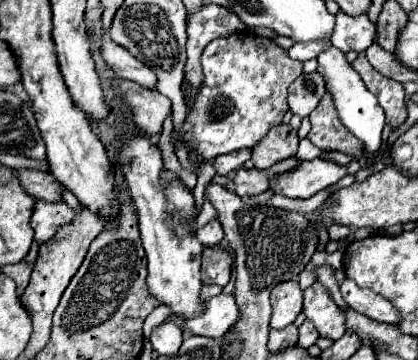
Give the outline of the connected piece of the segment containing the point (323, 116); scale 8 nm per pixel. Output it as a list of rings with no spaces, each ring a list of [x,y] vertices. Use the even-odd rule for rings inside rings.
[[[325,94],[321,98],[317,108],[309,114],[309,120],[311,120],[311,132],[307,138],[317,148],[339,150],[339,152],[351,154],[353,158],[359,158],[363,154],[359,140],[355,140],[355,136],[351,136],[351,132],[347,132],[347,128],[339,124],[339,118],[335,116],[335,110],[331,104],[331,96]]]

